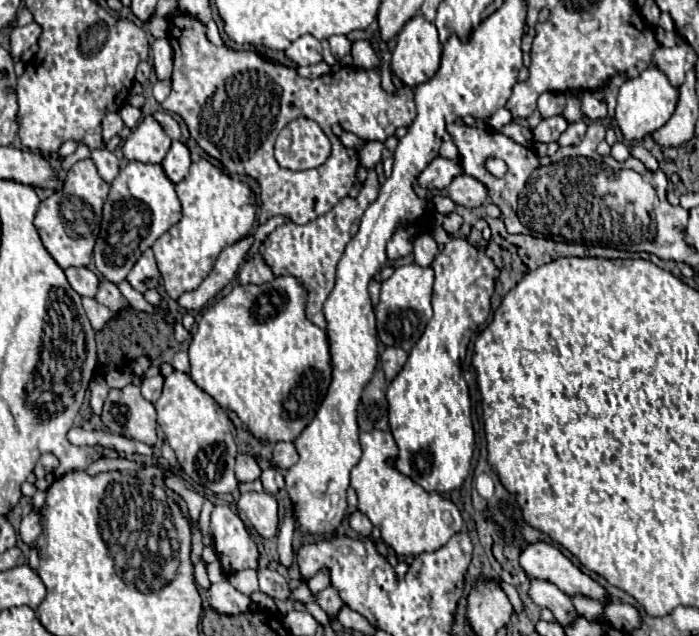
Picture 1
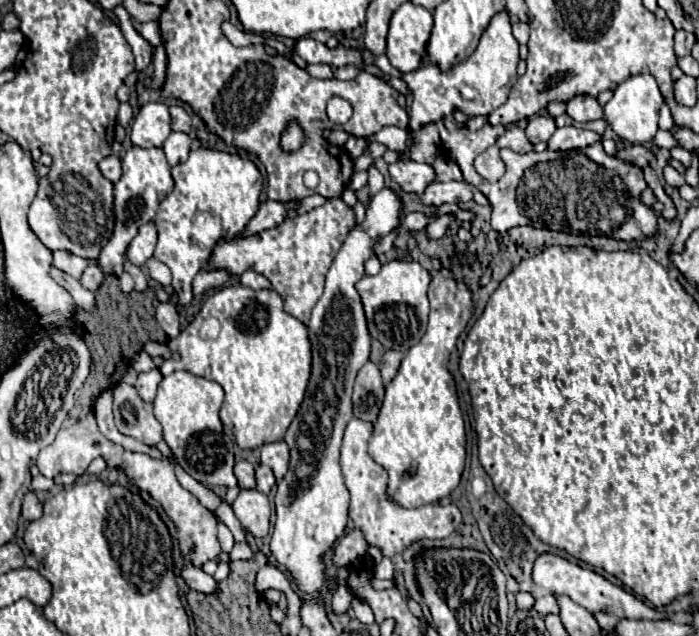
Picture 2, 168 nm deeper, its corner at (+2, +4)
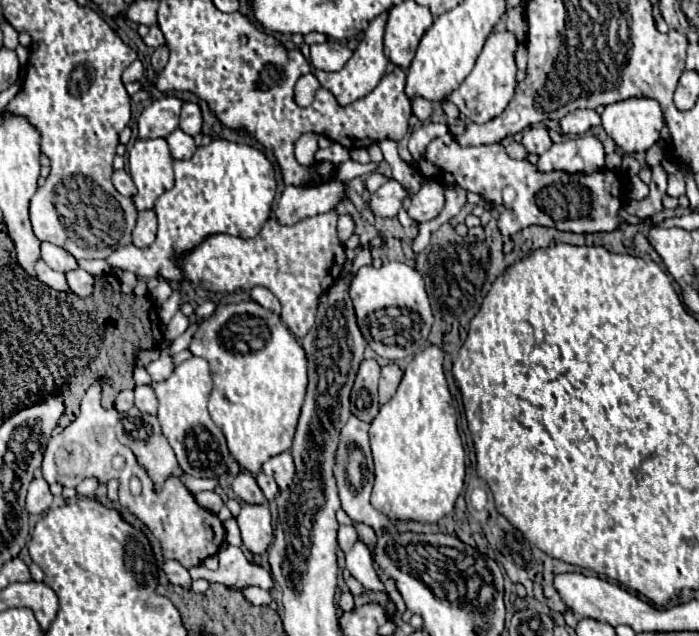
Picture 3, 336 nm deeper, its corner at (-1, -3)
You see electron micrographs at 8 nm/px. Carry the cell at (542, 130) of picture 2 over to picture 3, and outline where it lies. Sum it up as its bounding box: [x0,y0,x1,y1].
[521,125,553,155]

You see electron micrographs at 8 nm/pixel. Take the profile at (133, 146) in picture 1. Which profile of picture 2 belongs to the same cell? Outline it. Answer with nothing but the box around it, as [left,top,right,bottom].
[132,102,172,148]

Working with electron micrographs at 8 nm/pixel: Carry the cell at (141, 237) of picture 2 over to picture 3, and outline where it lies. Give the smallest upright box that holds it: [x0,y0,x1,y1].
[133,211,157,249]

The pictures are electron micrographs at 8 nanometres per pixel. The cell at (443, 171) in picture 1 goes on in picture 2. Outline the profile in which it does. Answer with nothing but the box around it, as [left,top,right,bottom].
[390,160,436,194]

